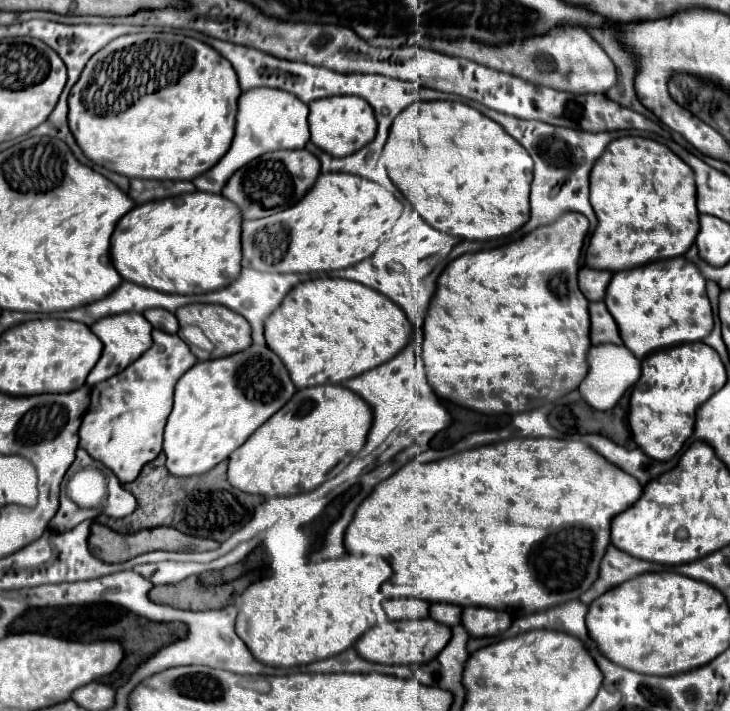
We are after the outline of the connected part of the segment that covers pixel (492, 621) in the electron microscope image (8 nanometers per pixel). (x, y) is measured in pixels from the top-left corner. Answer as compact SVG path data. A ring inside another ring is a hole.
M465 607L463 609L463 627L471 637L495 637L509 629L513 617L505 611L489 607Z

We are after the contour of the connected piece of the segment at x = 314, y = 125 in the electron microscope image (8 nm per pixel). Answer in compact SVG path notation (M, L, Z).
M325 97L309 103L309 131L311 141L333 157L345 157L359 151L363 145L373 141L377 121L371 105L361 97Z

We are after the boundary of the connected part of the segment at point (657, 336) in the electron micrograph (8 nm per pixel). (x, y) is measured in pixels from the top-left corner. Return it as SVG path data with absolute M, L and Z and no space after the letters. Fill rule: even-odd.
M685 257L661 259L637 269L613 273L605 305L619 325L623 343L643 359L649 353L681 343L703 341L713 329L713 313L705 295L705 277Z

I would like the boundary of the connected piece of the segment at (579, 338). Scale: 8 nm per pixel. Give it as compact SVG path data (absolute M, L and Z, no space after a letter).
M563 213L557 221L549 225L541 225L533 229L531 233L523 235L521 239L501 245L497 249L487 249L479 253L465 253L451 261L443 273L437 279L437 291L433 295L433 301L429 303L429 313L425 321L425 341L423 341L423 361L425 361L425 375L433 391L447 401L453 401L457 405L477 409L481 413L499 413L505 409L531 409L531 401L553 401L557 397L563 397L565 393L577 389L581 379L585 377L587 363L585 355L591 347L589 341L589 301L583 297L583 293L577 287L577 271L579 271L579 257L583 249L585 235L589 231L589 221L583 213Z

